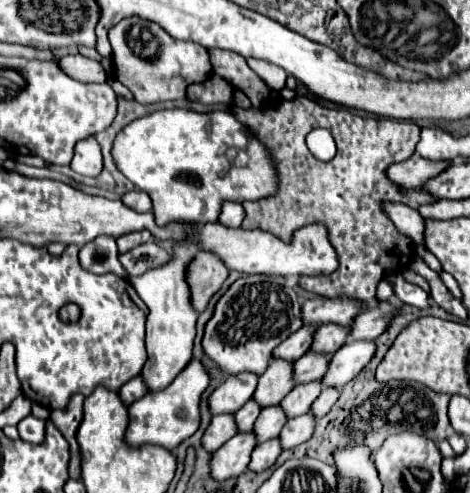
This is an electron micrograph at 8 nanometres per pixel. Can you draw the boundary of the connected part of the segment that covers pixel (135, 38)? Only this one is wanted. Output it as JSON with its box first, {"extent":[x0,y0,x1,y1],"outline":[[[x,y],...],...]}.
{"extent":[109,17,211,103],"outline":[[[125,17],[125,21],[119,21],[119,25],[109,29],[109,39],[113,47],[115,75],[125,87],[129,87],[139,103],[183,99],[189,83],[205,81],[211,75],[207,49],[191,41],[173,39],[153,21],[141,17]]]}

